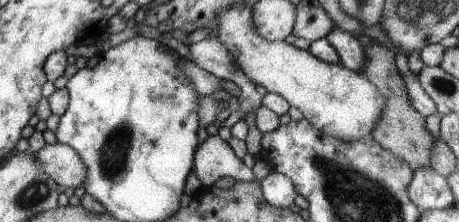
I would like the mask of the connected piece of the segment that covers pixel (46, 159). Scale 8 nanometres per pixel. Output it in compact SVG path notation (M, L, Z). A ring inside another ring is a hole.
M57 142L54 145L45 144L37 153L40 168L59 185L72 189L81 187L86 180L86 167L80 155L67 144Z

